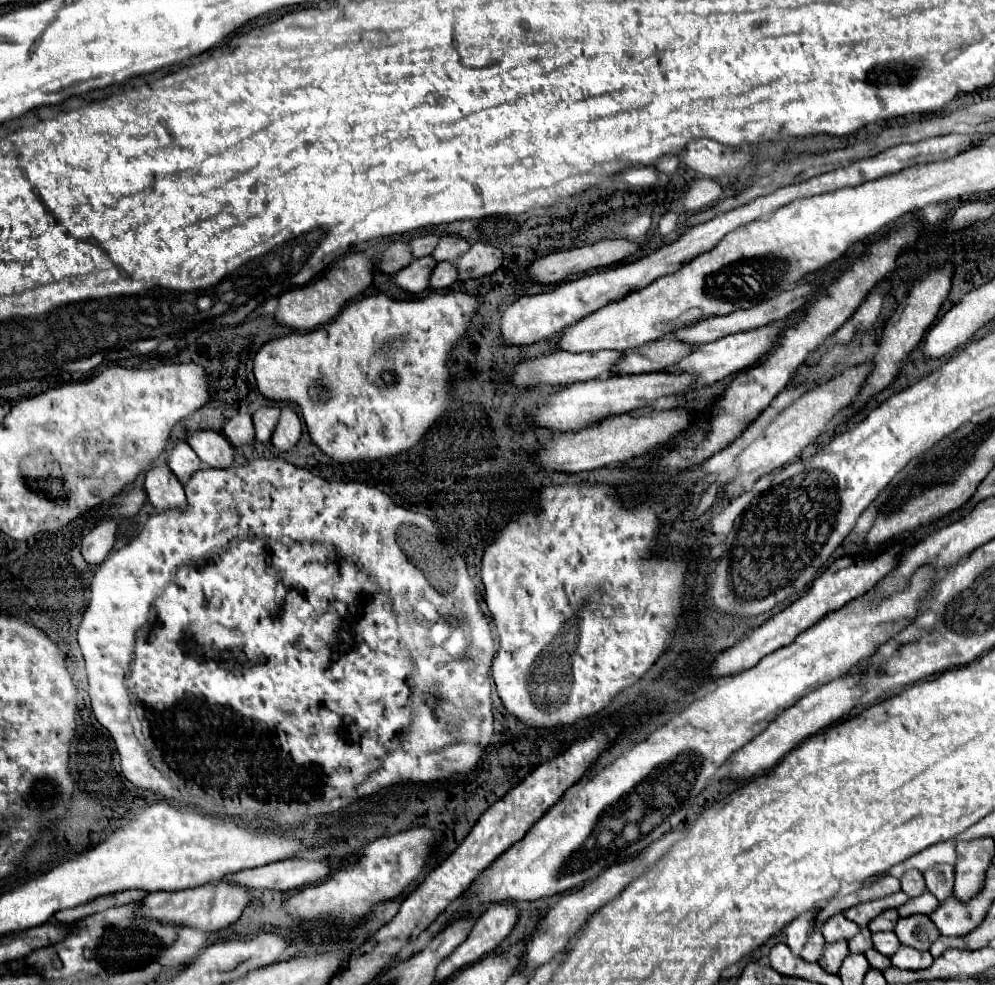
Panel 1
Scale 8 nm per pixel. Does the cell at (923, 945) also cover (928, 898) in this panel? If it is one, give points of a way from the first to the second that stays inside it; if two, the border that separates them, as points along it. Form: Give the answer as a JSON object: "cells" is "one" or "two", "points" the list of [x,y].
{"cells":"two","points":[[899,917],[907,917],[910,915],[917,914],[924,914],[930,916]]}

